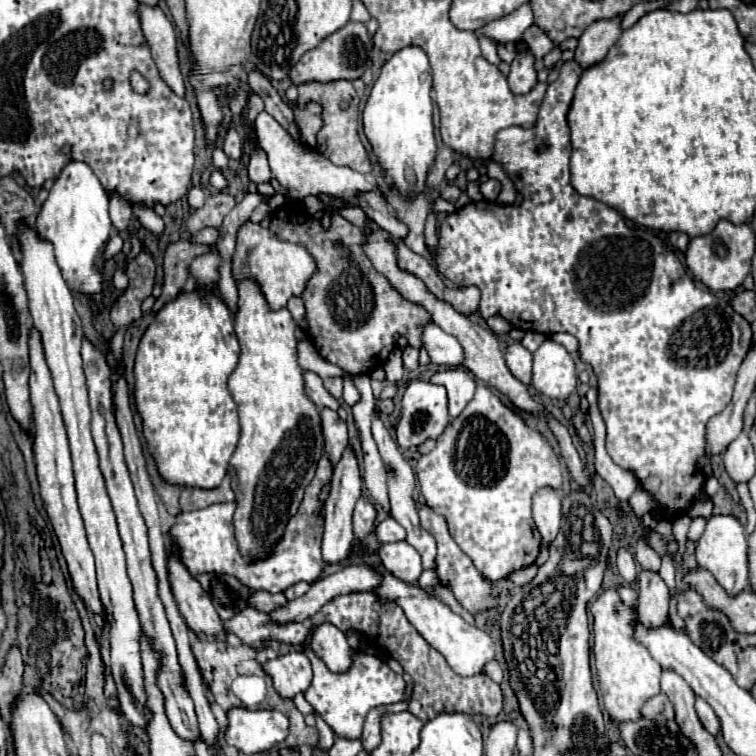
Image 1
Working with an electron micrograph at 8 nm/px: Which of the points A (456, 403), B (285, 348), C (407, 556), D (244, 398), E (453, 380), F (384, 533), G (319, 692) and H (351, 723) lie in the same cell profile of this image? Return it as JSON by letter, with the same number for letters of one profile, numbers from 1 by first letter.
{"A":1,"B":2,"C":3,"D":2,"E":1,"F":4,"G":5,"H":5}

